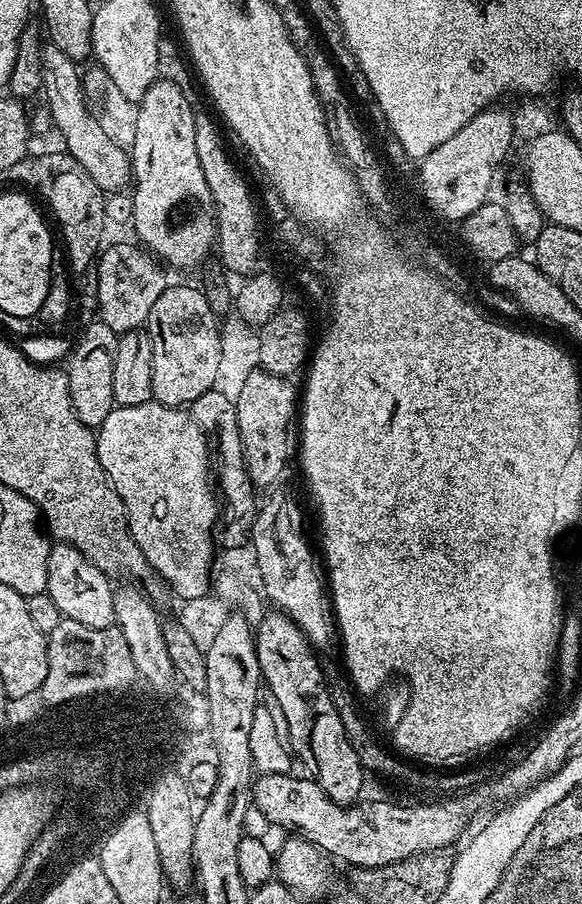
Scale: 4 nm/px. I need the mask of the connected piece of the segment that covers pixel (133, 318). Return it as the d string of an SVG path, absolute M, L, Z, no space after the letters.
M126 244L122 249L116 250L114 248L105 247L100 254L97 261L98 272L98 302L100 304L100 312L98 312L99 319L104 324L110 326L112 330L118 334L123 334L143 327L149 318L150 310L153 309L158 297L162 294L162 290L167 288L168 280L166 280L162 271L158 270L159 265L139 247L134 248L130 244Z

